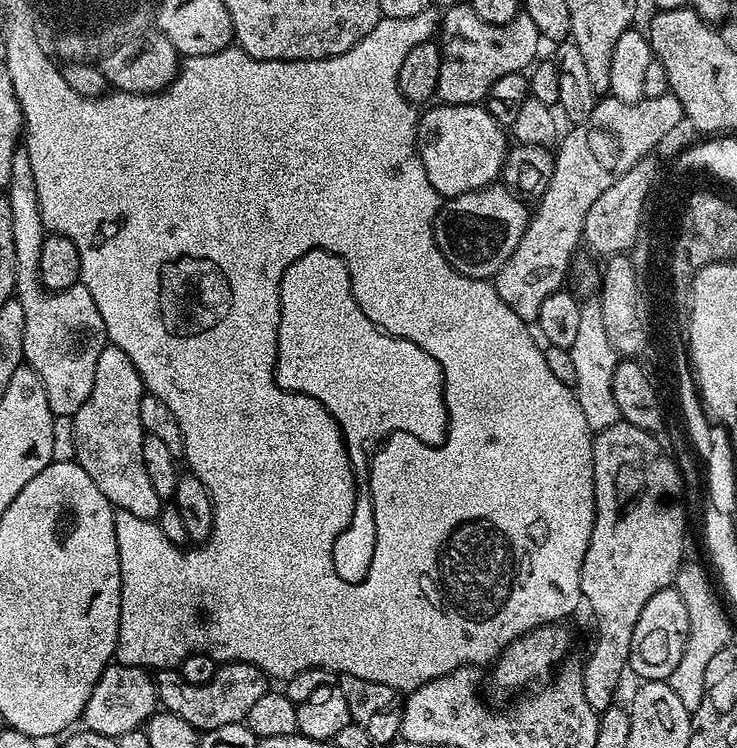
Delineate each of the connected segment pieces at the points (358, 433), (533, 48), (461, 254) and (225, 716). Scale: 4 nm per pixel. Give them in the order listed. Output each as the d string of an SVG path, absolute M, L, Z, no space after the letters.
M311 248L282 274L280 310L276 343L276 385L287 392L301 392L314 398L330 413L340 428L348 459L356 474L367 473L370 457L378 445L397 434L424 444L439 446L448 437L448 411L444 405L444 375L422 350L406 338L382 331L358 306L354 291L354 276L344 259L326 248Z
M464 2L442 12L438 20L438 43L441 57L436 96L446 104L478 104L487 101L490 86L498 78L511 72L524 72L541 55L542 38L538 26L526 15L516 15L509 24L491 24L482 22L471 3Z
M489 186L476 192L445 199L440 213L432 223L438 250L450 262L450 266L463 276L475 280L495 277L506 258L514 254L518 242L524 236L530 219L530 208L525 201L507 186Z
M239 662L221 663L210 682L205 684L186 684L176 670L157 671L154 679L159 707L186 718L186 722L200 732L209 732L227 724L245 723L250 706L254 706L254 702L258 702L258 698L270 690L269 677L262 669Z

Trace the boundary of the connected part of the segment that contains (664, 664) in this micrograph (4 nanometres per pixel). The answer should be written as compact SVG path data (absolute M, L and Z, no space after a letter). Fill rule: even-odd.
M664 588L654 594L649 602L646 602L642 608L641 614L635 622L634 633L630 644L630 654L628 655L627 669L632 671L640 678L641 681L667 681L667 678L674 672L678 662L681 661L682 653L685 649L686 642L689 638L689 614L687 613L686 604L682 596L678 594L676 588Z

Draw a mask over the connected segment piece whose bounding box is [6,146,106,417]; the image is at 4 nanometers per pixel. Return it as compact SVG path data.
M23 146L16 147L14 158L10 161L10 182L6 195L10 202L10 227L14 229L14 262L16 263L14 298L22 302L22 314L26 316L24 358L27 367L34 369L38 378L42 378L42 386L46 386L46 402L50 402L52 415L73 417L82 406L82 402L90 398L90 390L94 390L94 370L98 366L98 354L102 354L106 343L102 314L98 314L98 306L94 306L94 298L90 298L90 290L86 290L84 284L78 282L69 288L50 292L40 281L38 258L42 254L46 229L38 206L38 186L34 186L34 170L30 167L30 154Z

